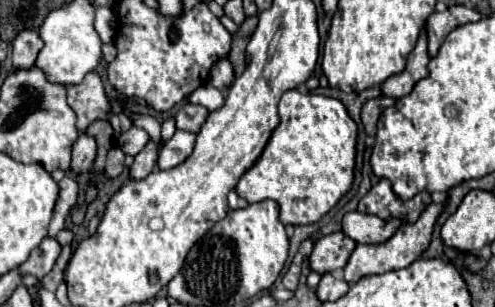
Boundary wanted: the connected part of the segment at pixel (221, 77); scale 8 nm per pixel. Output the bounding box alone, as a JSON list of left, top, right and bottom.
[211,60,235,92]

